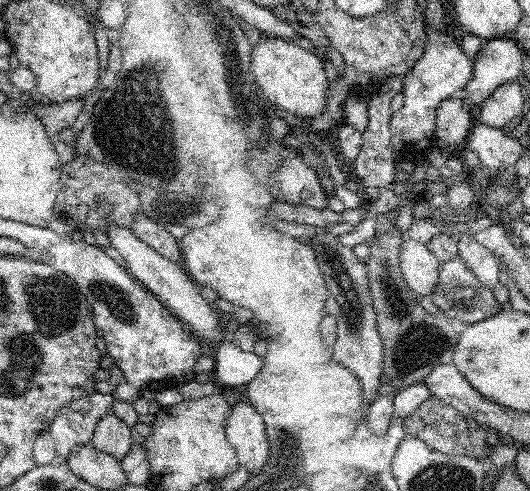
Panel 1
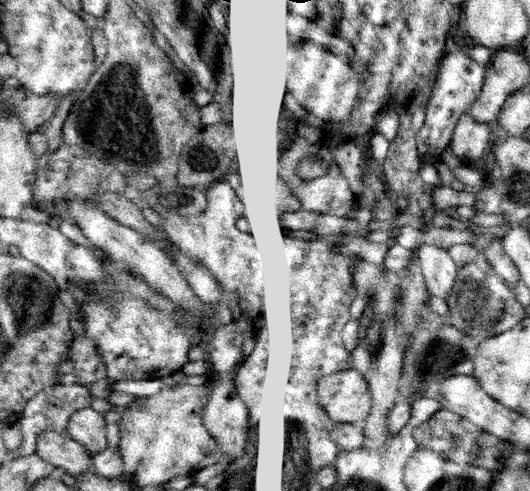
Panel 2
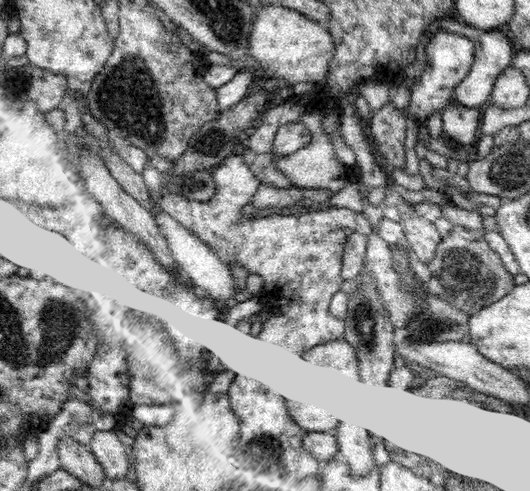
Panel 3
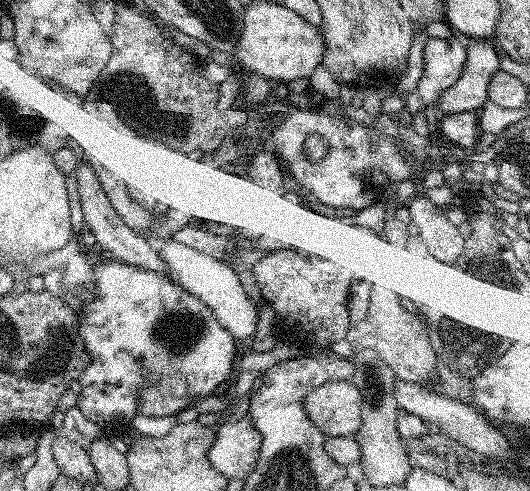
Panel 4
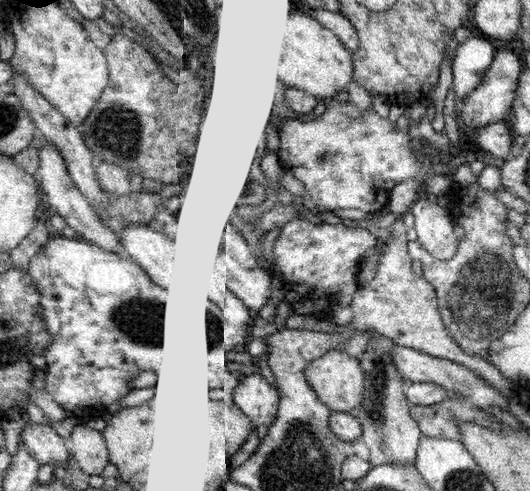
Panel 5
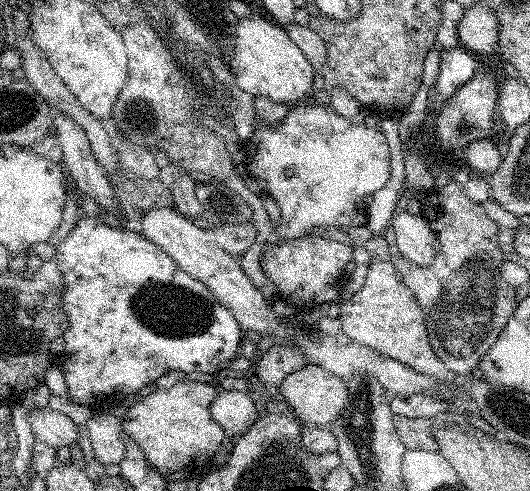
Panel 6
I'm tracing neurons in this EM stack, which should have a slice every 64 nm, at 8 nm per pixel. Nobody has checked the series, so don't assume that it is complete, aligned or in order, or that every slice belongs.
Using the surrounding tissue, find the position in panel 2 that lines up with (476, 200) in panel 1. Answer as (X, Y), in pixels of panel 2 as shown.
(495, 210)

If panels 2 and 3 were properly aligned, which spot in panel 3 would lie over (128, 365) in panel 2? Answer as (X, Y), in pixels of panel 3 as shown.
(145, 388)

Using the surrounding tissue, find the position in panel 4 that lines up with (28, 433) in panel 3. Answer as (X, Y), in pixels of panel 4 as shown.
(29, 440)

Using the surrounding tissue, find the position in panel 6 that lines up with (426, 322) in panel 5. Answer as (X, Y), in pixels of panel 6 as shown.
(411, 336)

